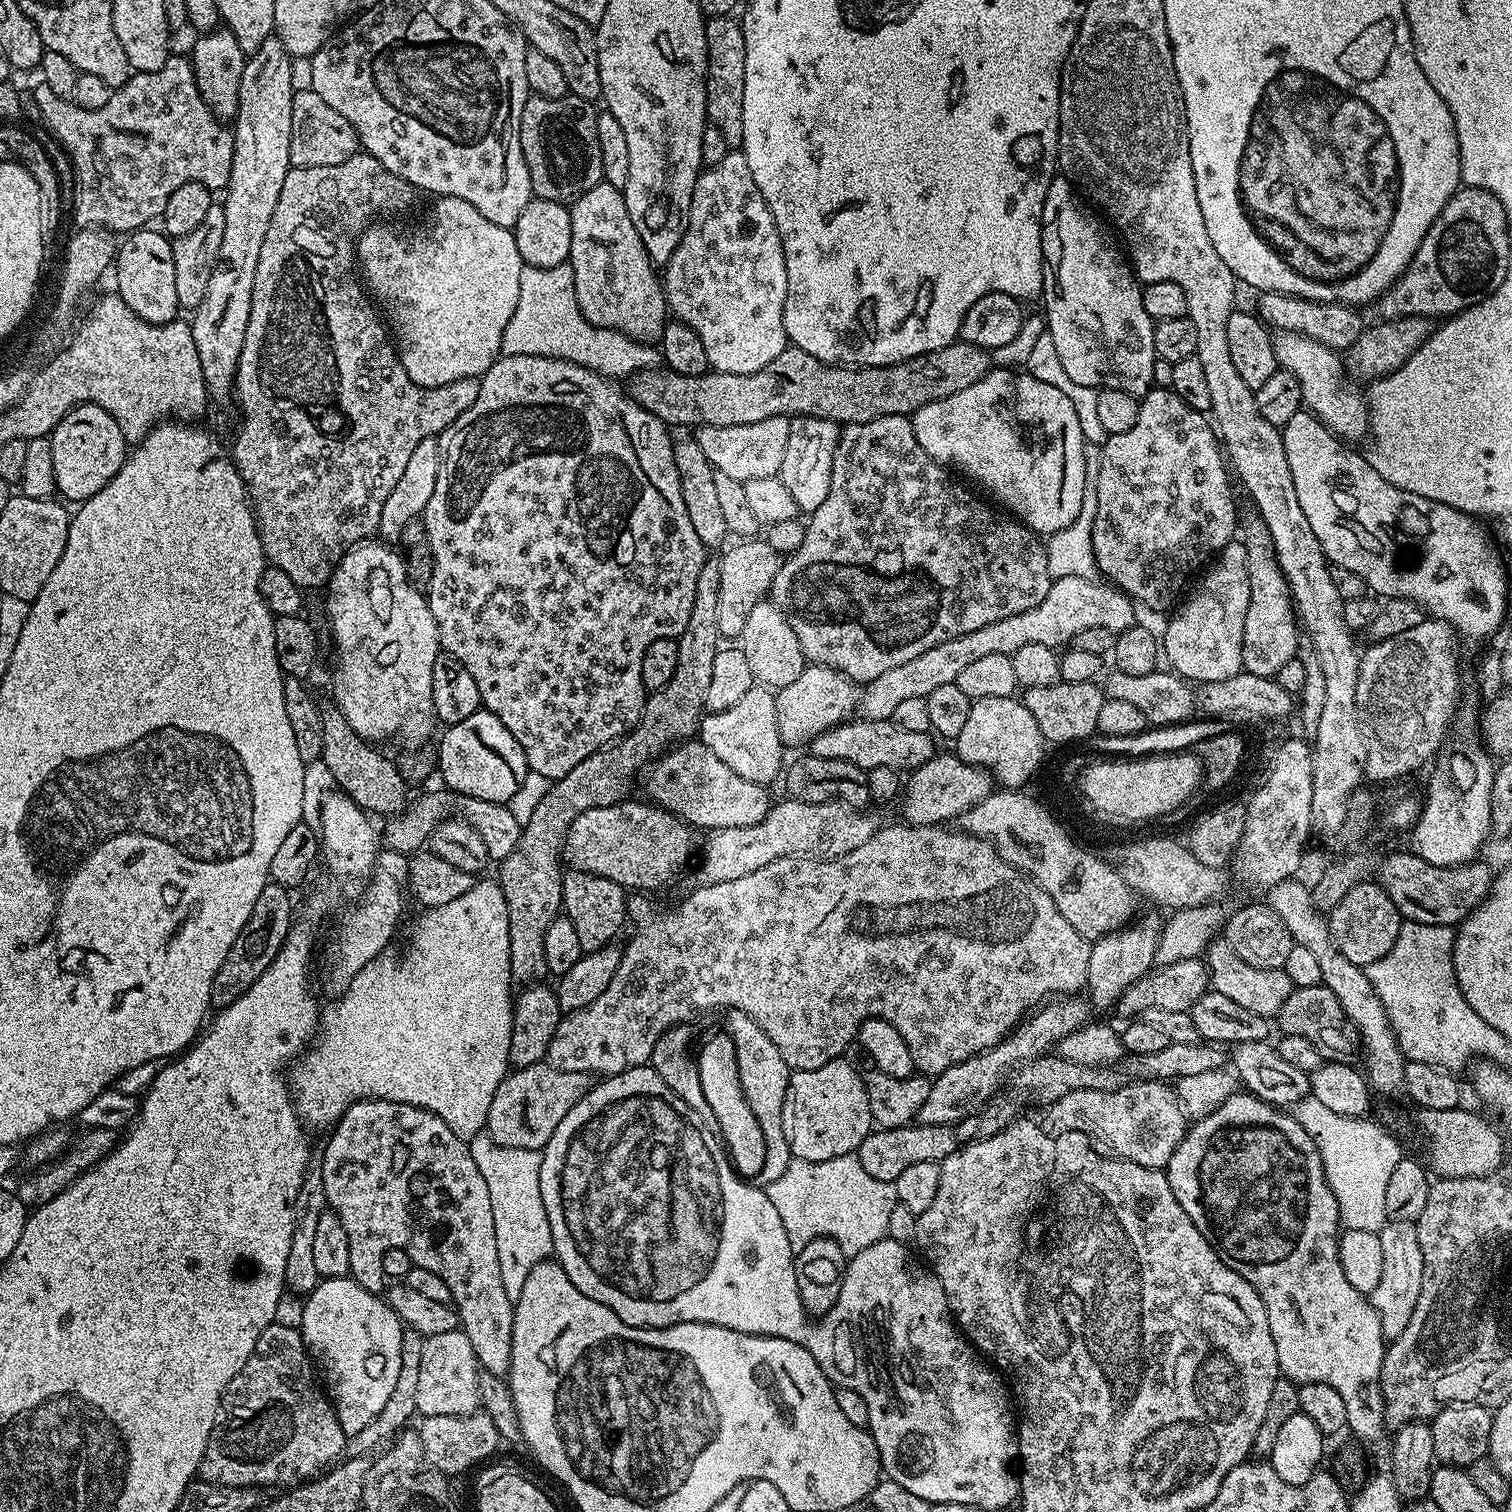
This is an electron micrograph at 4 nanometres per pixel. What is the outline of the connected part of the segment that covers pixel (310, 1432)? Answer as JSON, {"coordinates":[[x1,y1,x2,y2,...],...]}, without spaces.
{"coordinates":[[273,1322,262,1330,254,1346,254,1354,246,1358,246,1366,238,1370,224,1391,222,1415,210,1434,200,1463,198,1476,201,1481,257,1490,265,1490,271,1484,296,1486,323,1473,345,1455,346,1437,336,1417,336,1409,325,1389,316,1385,311,1363,313,1361,298,1328]]}

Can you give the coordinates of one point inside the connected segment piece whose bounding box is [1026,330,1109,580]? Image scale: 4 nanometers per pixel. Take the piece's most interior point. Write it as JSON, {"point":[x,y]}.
{"point":[1070,551]}

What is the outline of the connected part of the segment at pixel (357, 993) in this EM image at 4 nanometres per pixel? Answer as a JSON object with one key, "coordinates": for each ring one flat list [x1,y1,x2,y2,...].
{"coordinates":[[484,880,481,884,480,881,473,883,472,888,466,890,466,894,454,898,454,902,446,902,446,906,430,908,421,911,419,914,421,916,412,924,412,933,408,936,408,945,405,946,404,953,402,953,397,960,392,956,388,956,389,954,381,954,370,961,364,969,359,970,357,976,350,982,349,989,342,994,342,998,340,1000,331,1001,331,1003,327,1005,329,1008,326,1010,323,1009,323,1011,320,1012,320,1022,318,1031,314,1037,314,1043,295,1061,295,1063,291,1065,290,1091,292,1093,292,1103,296,1105,296,1112,300,1116,301,1121,303,1121,309,1129,331,1129,342,1119,347,1108,354,1103,358,1103,360,1100,393,1100,398,1103,413,1104,414,1107,424,1108,426,1111,432,1111,434,1114,438,1114,438,1118,442,1118,442,1122,446,1122,446,1126,450,1126,450,1130,454,1130,454,1134,458,1134,458,1138,465,1142,472,1141,474,1137,481,1135,481,1133,485,1131,488,1114,490,1112,490,1102,494,1098,498,1086,504,1081,505,1076,507,1076,510,1071,508,1055,510,1054,510,1030,512,1029,512,1005,514,1000,514,991,512,992,512,988,514,981,512,978,512,971,510,970,510,922,508,921,508,915,506,914,506,898,502,894,499,883,492,881,491,884,490,881]]}

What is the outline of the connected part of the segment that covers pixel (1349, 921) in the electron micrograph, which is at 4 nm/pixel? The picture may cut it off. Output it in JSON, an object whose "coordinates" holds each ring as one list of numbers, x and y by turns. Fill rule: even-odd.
{"coordinates":[[1365,882,1354,886,1338,906,1328,916,1328,925,1332,931,1334,942,1350,962,1367,966,1378,962,1394,946,1394,938,1398,938,1398,930,1402,923,1400,912,1390,902,1390,894,1381,888,1379,883]]}

